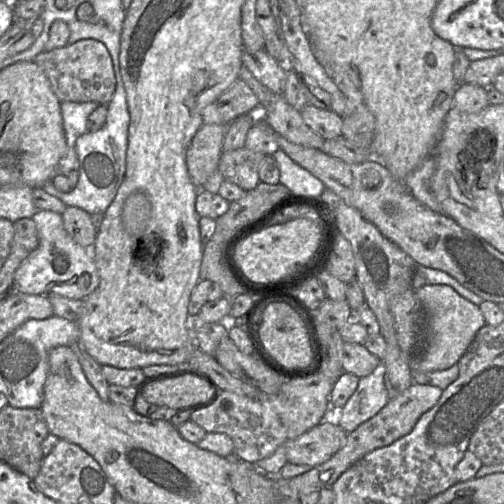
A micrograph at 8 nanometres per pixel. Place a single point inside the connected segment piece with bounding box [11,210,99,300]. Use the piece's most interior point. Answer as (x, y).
(59, 266)

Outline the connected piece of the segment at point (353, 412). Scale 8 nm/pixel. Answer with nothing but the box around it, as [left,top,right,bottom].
[339,363,390,433]

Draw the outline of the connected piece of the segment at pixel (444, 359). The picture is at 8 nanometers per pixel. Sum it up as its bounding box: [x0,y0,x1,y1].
[410,284,486,372]

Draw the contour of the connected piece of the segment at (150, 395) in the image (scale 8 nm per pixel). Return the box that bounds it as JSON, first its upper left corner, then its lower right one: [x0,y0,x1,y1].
[140,375,213,410]

